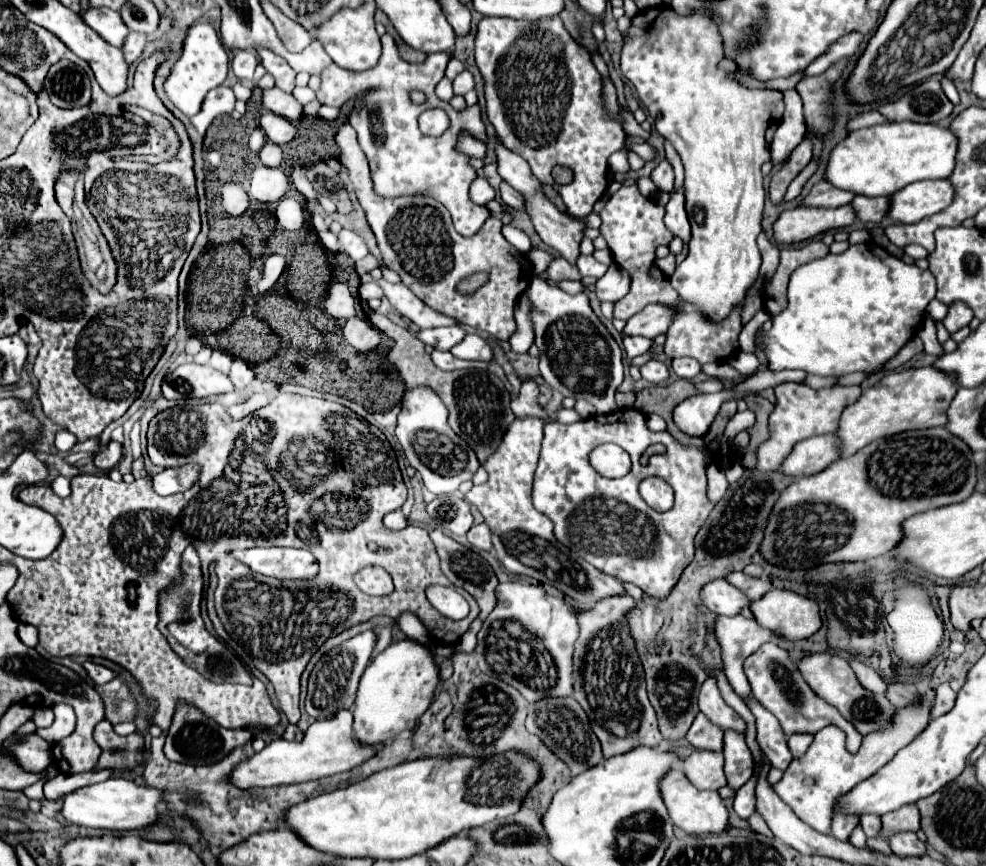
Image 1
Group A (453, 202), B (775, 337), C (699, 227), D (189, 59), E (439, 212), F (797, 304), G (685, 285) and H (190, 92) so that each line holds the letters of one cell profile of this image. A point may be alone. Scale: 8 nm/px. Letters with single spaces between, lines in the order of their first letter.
A
B F
C G
D H
E

